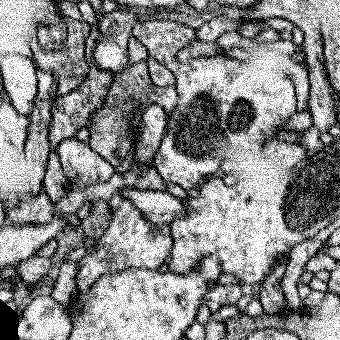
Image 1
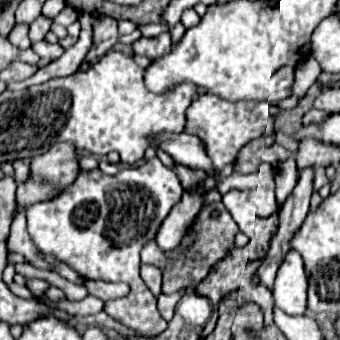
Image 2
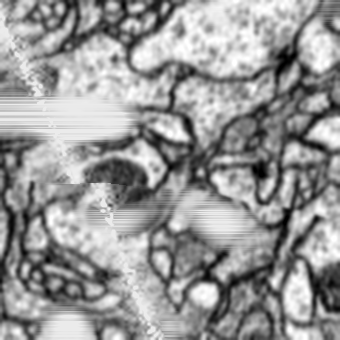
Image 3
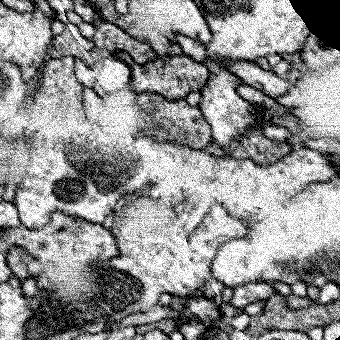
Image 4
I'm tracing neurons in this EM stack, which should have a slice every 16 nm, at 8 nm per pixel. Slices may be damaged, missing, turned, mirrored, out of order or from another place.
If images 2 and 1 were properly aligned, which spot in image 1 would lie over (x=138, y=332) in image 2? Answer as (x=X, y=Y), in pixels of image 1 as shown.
(x=157, y=18)

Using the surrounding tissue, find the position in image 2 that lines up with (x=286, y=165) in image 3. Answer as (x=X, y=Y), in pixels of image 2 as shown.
(x=303, y=162)

